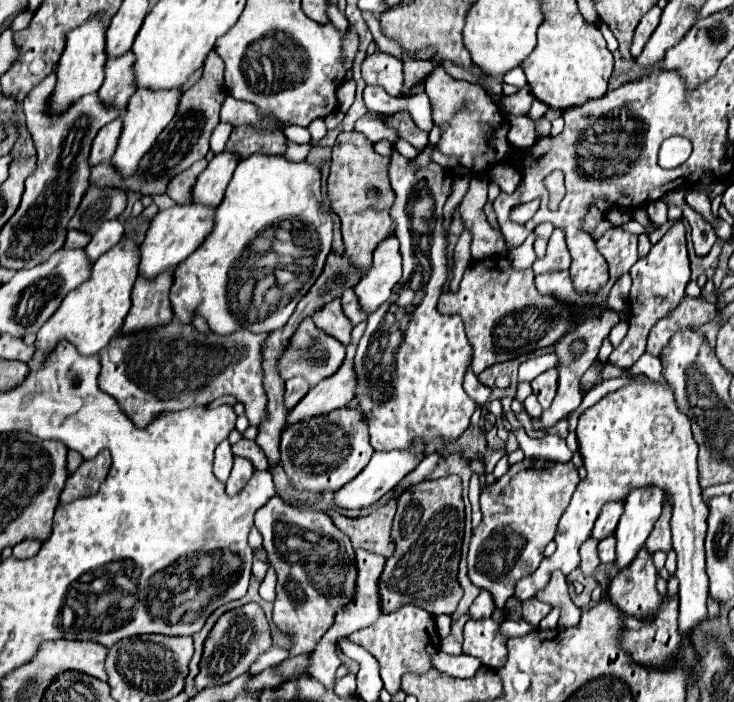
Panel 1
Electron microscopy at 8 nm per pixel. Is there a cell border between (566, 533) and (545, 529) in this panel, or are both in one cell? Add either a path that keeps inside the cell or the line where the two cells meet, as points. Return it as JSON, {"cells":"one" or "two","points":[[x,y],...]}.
{"cells":"two","points":[[554,541],[559,520],[565,513],[567,506],[569,506],[580,480]]}

